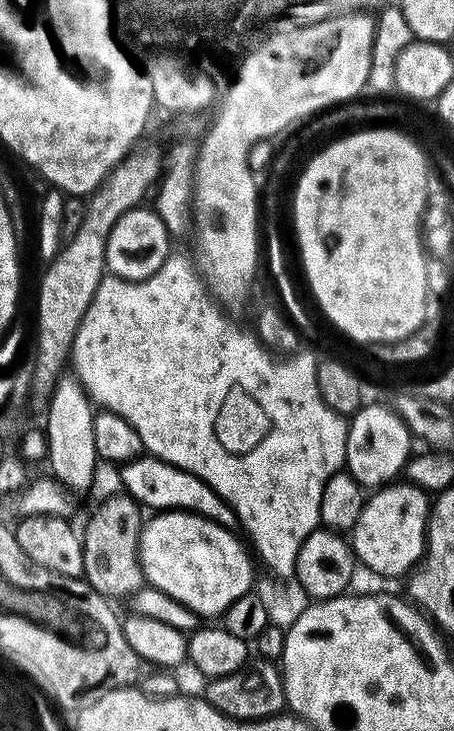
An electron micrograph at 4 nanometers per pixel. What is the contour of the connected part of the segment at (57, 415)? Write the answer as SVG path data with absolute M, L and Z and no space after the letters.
M64 374L56 381L56 388L47 401L48 407L48 455L46 464L52 467L51 475L69 493L84 492L92 484L92 475L96 472L98 457L94 446L92 422L94 408L87 395L80 387L80 381L75 375Z

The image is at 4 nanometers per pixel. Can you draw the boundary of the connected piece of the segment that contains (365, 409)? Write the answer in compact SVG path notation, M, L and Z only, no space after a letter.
M365 403L357 412L351 413L346 434L346 471L364 490L375 490L399 477L396 475L405 471L414 443L413 435L396 409L387 403L374 403Z

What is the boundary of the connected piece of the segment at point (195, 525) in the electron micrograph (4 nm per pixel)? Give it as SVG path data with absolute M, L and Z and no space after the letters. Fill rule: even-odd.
M160 510L143 521L139 529L139 559L147 587L157 588L175 602L189 608L199 618L223 617L224 611L238 598L249 595L252 584L252 564L248 561L249 549L239 544L232 535L233 529L224 528L213 520L206 520L195 512Z

